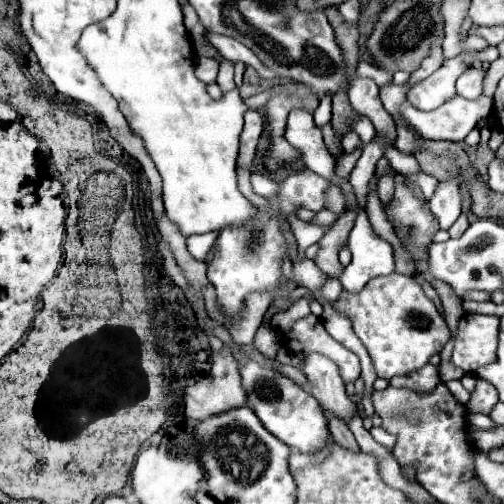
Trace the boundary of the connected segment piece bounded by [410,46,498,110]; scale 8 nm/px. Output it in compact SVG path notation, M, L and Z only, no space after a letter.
M488 46L482 52L464 50L456 58L446 60L432 76L412 86L412 98L410 104L420 110L434 110L442 106L446 100L456 96L456 80L458 76L472 66L474 60L480 62L494 62L498 58L498 50L494 46Z

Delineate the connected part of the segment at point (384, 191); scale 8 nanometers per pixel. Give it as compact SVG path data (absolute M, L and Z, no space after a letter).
M382 176L380 178L380 182L378 182L378 196L380 196L380 202L382 202L384 208L392 202L392 196L394 196L394 176Z

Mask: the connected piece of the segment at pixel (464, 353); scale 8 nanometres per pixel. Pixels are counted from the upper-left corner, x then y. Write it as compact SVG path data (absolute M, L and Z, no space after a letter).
M464 314L458 324L458 340L452 362L468 374L474 374L474 370L478 370L482 364L490 364L490 360L496 356L498 324L498 316Z

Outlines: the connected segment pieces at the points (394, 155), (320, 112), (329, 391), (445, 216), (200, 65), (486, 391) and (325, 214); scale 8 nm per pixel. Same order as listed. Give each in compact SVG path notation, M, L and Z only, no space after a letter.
M388 148L384 156L390 160L392 168L398 174L407 175L420 171L420 167L413 155L400 154L396 148Z
M326 96L326 100L320 100L320 106L314 110L314 120L318 128L330 122L330 110L332 110L332 98Z
M308 352L304 362L304 374L310 382L314 398L322 404L322 408L348 422L350 416L356 412L356 406L344 392L340 368L330 358L318 352Z
M440 182L428 206L440 230L448 230L460 216L460 186L454 182Z
M198 58L196 66L194 66L194 74L198 76L198 80L212 84L216 82L216 74L218 74L218 62L214 58Z
M478 378L478 384L472 392L472 398L468 400L466 408L468 412L480 412L480 414L490 414L494 404L498 402L498 392L492 384L486 384L482 378Z
M322 210L316 214L314 218L314 224L320 224L320 226L332 226L344 212L332 212L332 210Z

